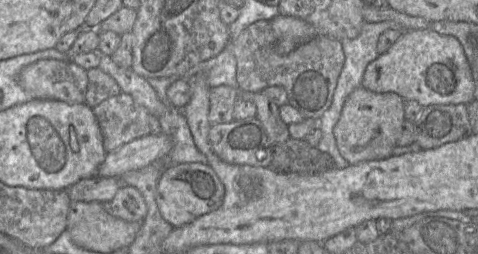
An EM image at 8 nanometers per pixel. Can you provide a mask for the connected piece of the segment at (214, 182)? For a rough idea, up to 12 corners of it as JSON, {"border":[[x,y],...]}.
{"border":[[209,165],[163,171],[156,203],[178,228],[219,209],[224,185]]}

